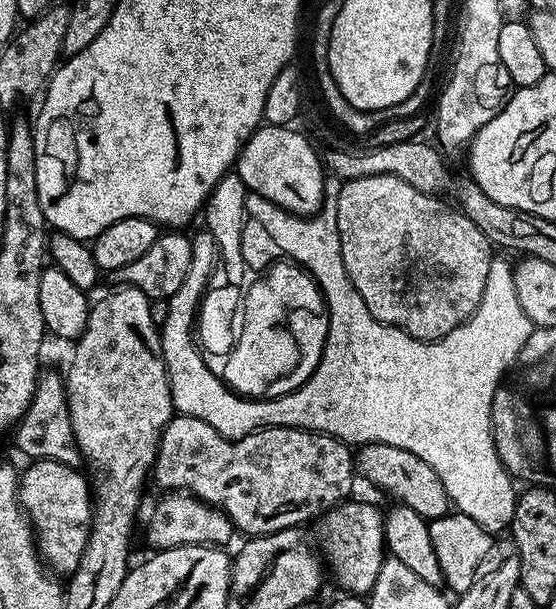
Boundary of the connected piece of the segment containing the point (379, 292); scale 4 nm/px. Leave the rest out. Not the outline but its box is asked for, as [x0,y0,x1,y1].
[332,174,496,341]

